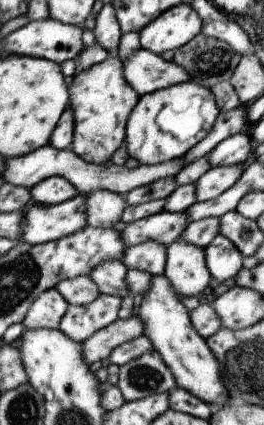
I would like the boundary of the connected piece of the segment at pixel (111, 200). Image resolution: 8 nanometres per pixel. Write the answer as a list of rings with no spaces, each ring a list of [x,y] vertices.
[[[92,190],[84,194],[84,216],[89,226],[110,228],[120,221],[120,214],[126,208],[124,195],[107,192],[106,190]]]

